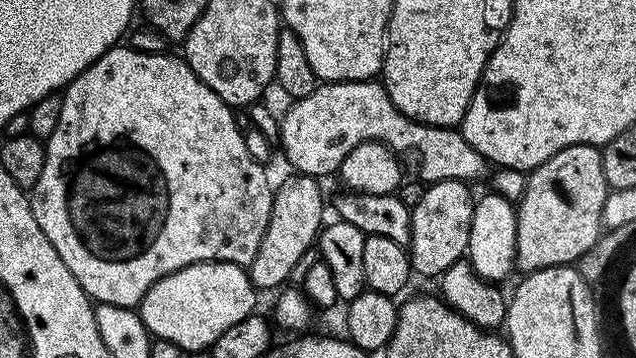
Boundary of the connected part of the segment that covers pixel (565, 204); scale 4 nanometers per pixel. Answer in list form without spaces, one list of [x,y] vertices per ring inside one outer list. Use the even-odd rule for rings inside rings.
[[[573,144],[548,158],[527,175],[526,189],[517,201],[517,271],[525,274],[573,265],[604,231],[602,211],[608,185],[601,151],[592,144]]]

